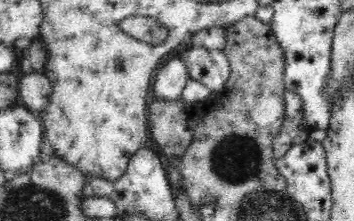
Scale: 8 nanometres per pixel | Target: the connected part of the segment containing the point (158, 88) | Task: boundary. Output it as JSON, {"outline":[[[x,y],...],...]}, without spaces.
{"outline":[[[166,58],[156,69],[153,93],[156,98],[164,100],[178,99],[188,79],[189,71],[182,58]]]}

